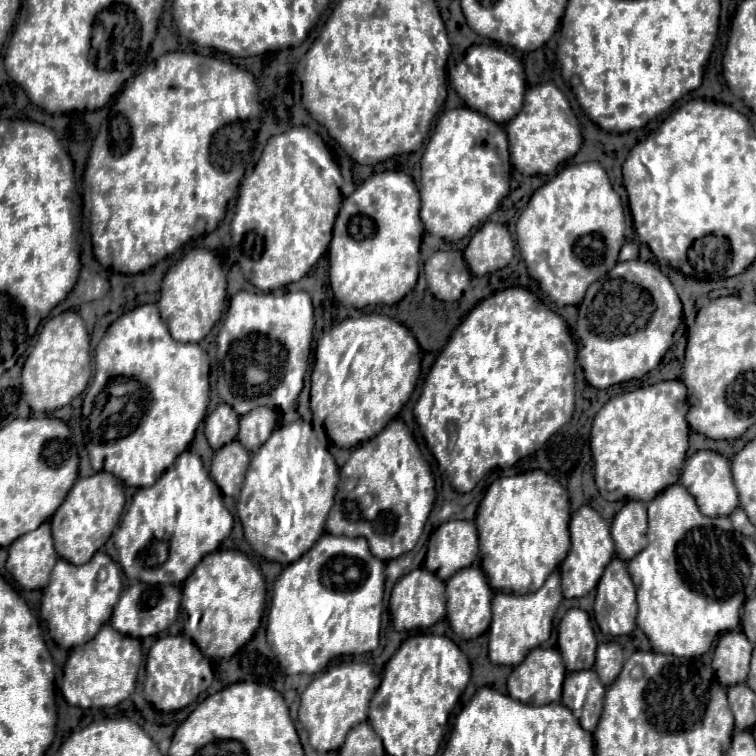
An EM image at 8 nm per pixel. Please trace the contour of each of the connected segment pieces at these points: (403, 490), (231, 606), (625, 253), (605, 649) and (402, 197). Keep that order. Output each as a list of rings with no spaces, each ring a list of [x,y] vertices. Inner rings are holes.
[[[394,418],[376,438],[360,444],[356,450],[352,450],[348,462],[340,470],[340,484],[338,494],[334,500],[334,506],[330,510],[326,530],[334,536],[364,536],[372,548],[372,554],[380,560],[394,560],[404,552],[410,552],[418,538],[422,535],[426,518],[432,510],[432,504],[436,500],[434,492],[434,480],[430,474],[430,468],[426,460],[422,458],[418,444],[414,442],[412,434],[408,432],[406,424],[400,418]]]
[[[216,550],[194,568],[182,588],[182,610],[184,610],[184,634],[192,638],[196,648],[200,648],[208,658],[210,664],[216,660],[234,656],[258,630],[262,610],[266,600],[266,584],[262,572],[248,560],[246,554],[238,550]]]
[[[637,238],[635,241],[628,240],[626,241],[626,244],[622,246],[620,253],[618,256],[618,261],[620,262],[626,262],[628,260],[634,260],[634,258],[638,258],[639,256],[639,246],[641,244],[644,244],[643,242],[640,242],[640,239]]]
[[[606,642],[606,644],[600,644],[600,646],[598,646],[594,670],[598,672],[600,682],[602,682],[606,688],[616,680],[616,676],[620,674],[622,664],[624,664],[624,652],[622,652],[622,646],[620,646],[620,644],[616,644],[616,642]]]
[[[404,172],[374,174],[364,180],[348,198],[344,198],[328,250],[330,288],[340,304],[358,310],[366,306],[392,306],[416,286],[420,274],[420,242],[424,234],[418,210],[420,194],[414,186],[414,180]]]

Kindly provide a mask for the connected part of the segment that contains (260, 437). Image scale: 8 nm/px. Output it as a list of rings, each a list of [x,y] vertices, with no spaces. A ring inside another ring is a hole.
[[[260,406],[254,408],[252,412],[240,416],[240,434],[238,434],[238,442],[250,450],[256,452],[272,434],[272,430],[276,428],[276,412],[268,406]]]

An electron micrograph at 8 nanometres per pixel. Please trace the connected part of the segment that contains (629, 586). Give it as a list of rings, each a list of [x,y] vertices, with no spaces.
[[[614,558],[596,588],[594,616],[604,634],[622,636],[636,628],[636,588],[628,576],[626,562]]]

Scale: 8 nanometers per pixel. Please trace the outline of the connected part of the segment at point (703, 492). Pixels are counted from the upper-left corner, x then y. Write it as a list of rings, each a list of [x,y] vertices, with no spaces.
[[[700,450],[700,452],[692,454],[684,462],[680,484],[684,484],[688,488],[688,492],[692,492],[692,496],[696,498],[696,504],[698,504],[700,512],[704,512],[704,516],[730,516],[734,512],[734,508],[738,506],[738,492],[736,492],[736,486],[732,480],[730,462],[728,462],[728,458],[720,456],[718,452]]]

